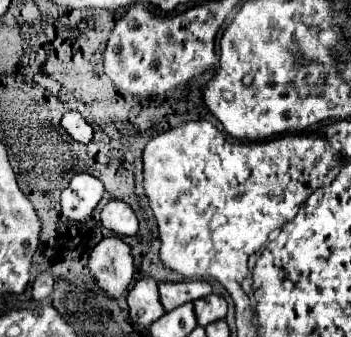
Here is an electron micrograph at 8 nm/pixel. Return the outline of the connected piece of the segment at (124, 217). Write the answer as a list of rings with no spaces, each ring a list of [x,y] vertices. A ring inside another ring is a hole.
[[[109,200],[101,212],[101,222],[119,236],[133,236],[139,228],[133,208],[123,200]]]

